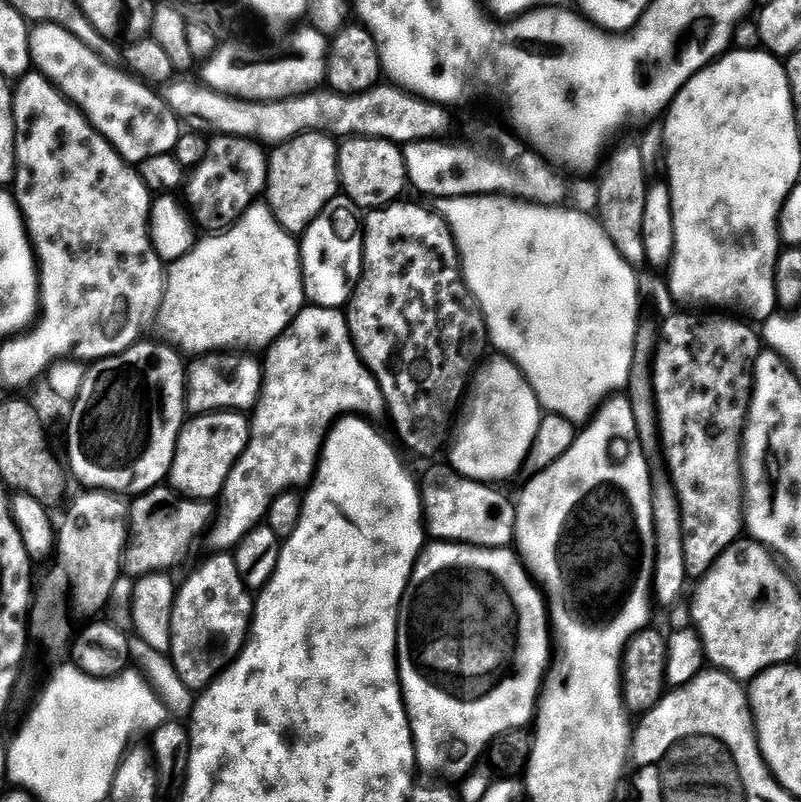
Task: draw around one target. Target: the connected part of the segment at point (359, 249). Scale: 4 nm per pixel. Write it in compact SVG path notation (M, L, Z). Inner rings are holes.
M337 198L330 201L302 233L299 246L304 295L317 308L343 309L354 291L354 282L361 279L364 270L364 233L361 217L356 215L355 207Z

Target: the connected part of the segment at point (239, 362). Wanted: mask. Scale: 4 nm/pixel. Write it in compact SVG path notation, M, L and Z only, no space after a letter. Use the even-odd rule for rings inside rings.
M204 354L186 368L186 408L189 413L252 410L264 385L264 370L252 354Z

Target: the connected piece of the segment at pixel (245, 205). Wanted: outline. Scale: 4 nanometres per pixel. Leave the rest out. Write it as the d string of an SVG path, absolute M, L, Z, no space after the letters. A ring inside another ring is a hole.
M216 134L208 140L208 153L202 162L191 169L187 177L187 211L200 228L205 228L205 233L219 234L231 228L245 210L253 207L255 196L265 191L267 182L268 156L259 143L242 136Z

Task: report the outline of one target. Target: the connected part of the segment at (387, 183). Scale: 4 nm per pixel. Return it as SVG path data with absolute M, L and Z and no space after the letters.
M366 136L345 139L336 153L336 168L340 172L343 195L360 210L384 208L387 204L397 203L403 197L400 195L403 194L404 188L409 187L401 145L389 140Z

